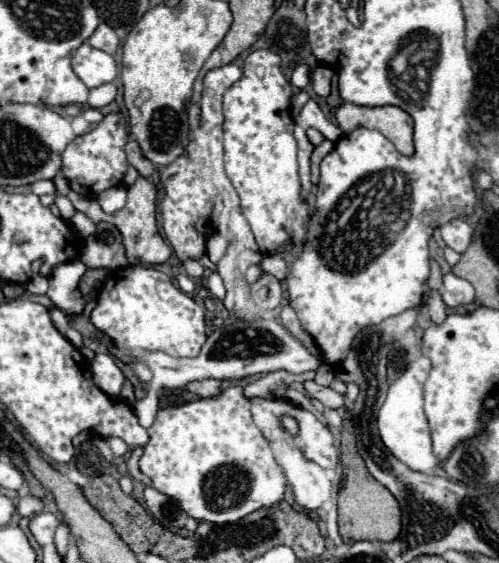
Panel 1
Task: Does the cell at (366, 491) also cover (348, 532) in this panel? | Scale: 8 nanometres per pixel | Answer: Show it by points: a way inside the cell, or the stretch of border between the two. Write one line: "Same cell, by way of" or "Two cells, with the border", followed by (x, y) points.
Same cell, by way of (352, 532)

